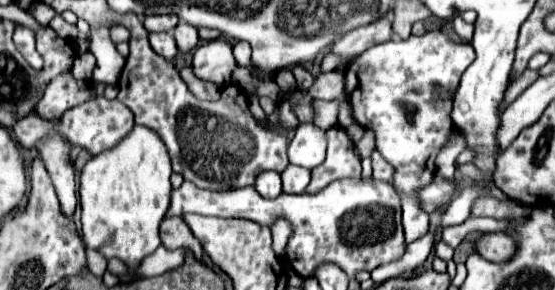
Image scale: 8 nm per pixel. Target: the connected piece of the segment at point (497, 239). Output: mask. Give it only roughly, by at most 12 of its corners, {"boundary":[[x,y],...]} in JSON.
{"boundary":[[483,233],[475,251],[493,263],[513,257],[517,241],[507,233]]}

